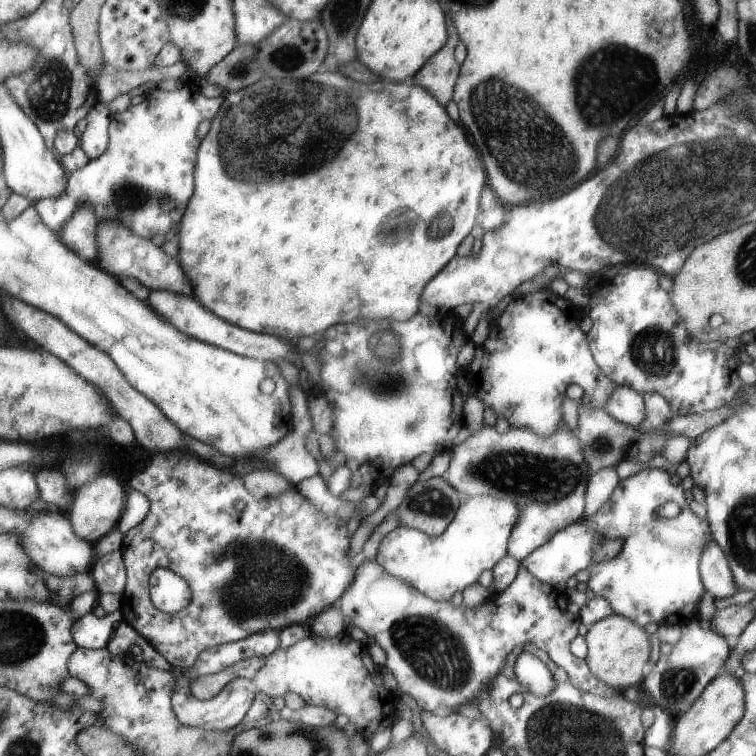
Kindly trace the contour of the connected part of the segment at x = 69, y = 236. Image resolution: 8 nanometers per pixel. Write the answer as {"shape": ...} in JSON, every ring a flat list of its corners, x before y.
{"shape":[[91,204,80,208,69,223,65,224,65,231,61,234,63,241,82,257,82,260,98,261,97,249,97,216]]}

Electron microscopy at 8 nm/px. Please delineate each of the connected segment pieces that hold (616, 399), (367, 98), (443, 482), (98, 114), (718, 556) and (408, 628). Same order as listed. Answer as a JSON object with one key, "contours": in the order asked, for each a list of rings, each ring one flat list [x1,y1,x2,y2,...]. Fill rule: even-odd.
{"contours":[[[618,385,609,396,609,403,604,405,616,420,638,427,645,419,645,402,643,393,636,392,624,385]],[[323,68,299,79,290,77,275,79,264,76,246,88,225,92,224,95,221,110,211,120,211,128,201,140,197,152,196,190,189,200,180,232,177,234,179,251,176,257,181,268,188,274,193,286,193,297,210,312,214,312,216,316,233,325,255,333,282,336,284,340,295,343,298,343,302,336,314,336,318,332,324,332,332,324,352,322,354,318,362,321,390,319,392,322,412,319,418,312,421,291,425,290,429,280,440,274,449,260,457,254,458,247,477,224,480,193,486,184,487,172,484,172,478,152,468,142,462,126,458,126,458,122,450,118,446,110,434,100,435,96,420,85,406,86,402,82,388,80,366,84,352,80,338,70,330,68],[284,134,308,134,308,138,314,142,322,142,326,146,330,142,332,150,334,146,336,148,340,146,342,150,338,150,338,156,332,162,322,164,322,168,314,168,314,172,302,172,302,176,286,174],[380,222,404,222,404,224,412,222,412,224,404,226,404,238,402,230,396,230,396,234,390,234,388,240,382,242]],[[432,477,425,482,416,481,410,488,407,489,404,500,397,508,399,519,396,519,396,524,404,525,413,529,421,530,428,536,440,536,448,525,454,520,455,514,463,503,464,497,444,478]],[[102,102,94,105,86,115,87,127,79,139,79,147,90,161,102,156,108,148,111,115,109,106]],[[713,538,703,552,700,571,706,590,714,599,729,597,738,592,725,552]],[[360,561,358,576,353,580,352,586,338,600,338,607,342,611,343,621,348,628,356,626,363,630,368,637,372,636,387,654,385,666,392,672,397,680,397,693,405,692,416,700,418,706,424,711,432,711,438,716,445,717,457,710,462,704,470,703,479,695,482,689,494,676,505,670,506,660,513,648,532,646,540,648,549,654,549,657,569,675,574,686,584,692,594,693,594,696,614,697,624,696,623,690,596,678,586,659,580,659,571,653,572,639,579,634,581,617,575,616,564,608,558,608,558,592,550,588,549,584,534,577,524,565,520,565,517,577,512,584,501,593,492,594,490,600,485,600,480,606,454,605,452,601,435,601,422,594,409,581,391,575,376,561]]]}

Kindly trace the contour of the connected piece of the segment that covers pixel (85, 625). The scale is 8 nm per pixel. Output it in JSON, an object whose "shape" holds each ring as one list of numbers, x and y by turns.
{"shape":[[121,609,107,613,102,618,96,617,93,611,90,611,74,623,74,642,78,647,87,649,107,648,117,624,122,620]]}

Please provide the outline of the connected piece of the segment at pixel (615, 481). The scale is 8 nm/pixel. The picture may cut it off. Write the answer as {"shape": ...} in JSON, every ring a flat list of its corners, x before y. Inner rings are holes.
{"shape":[[606,467,599,471,591,472,589,486,585,492,584,517,598,512,602,505,612,496,620,481,615,467]]}

